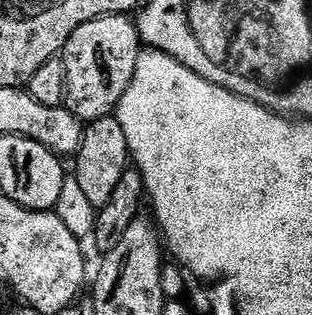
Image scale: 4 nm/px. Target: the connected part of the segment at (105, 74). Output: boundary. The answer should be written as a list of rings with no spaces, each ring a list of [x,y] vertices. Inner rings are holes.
[[[128,16],[100,17],[91,23],[83,23],[67,39],[59,60],[65,72],[64,108],[71,111],[83,123],[108,117],[123,99],[135,67],[143,52],[143,42],[136,24]]]

